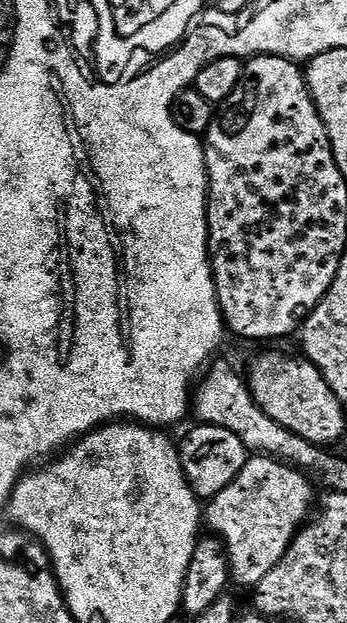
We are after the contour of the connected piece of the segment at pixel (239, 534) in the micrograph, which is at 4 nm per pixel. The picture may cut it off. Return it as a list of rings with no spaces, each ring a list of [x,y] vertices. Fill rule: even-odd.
[[[255,454],[235,481],[213,497],[208,508],[206,505],[206,523],[208,520],[216,528],[214,531],[226,547],[234,583],[258,586],[265,574],[281,562],[287,547],[308,519],[307,511],[315,496],[310,479],[310,475],[290,463],[266,454]]]

